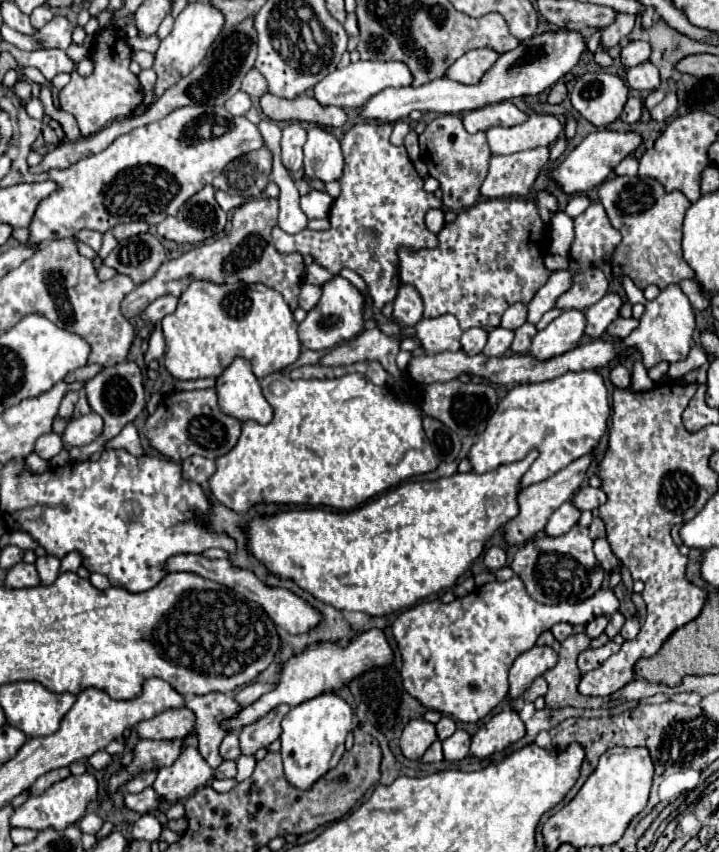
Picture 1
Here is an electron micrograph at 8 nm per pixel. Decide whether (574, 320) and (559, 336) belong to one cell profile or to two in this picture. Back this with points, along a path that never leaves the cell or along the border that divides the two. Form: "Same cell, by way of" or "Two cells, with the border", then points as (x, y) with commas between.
Same cell, by way of (565, 326)

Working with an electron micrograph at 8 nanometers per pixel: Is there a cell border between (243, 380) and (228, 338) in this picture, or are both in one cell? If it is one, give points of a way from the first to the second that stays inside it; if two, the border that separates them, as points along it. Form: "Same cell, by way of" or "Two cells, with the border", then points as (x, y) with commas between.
Two cells, with the border (216, 378), (222, 374), (222, 371), (236, 357), (243, 357), (250, 361), (254, 375), (259, 380)

